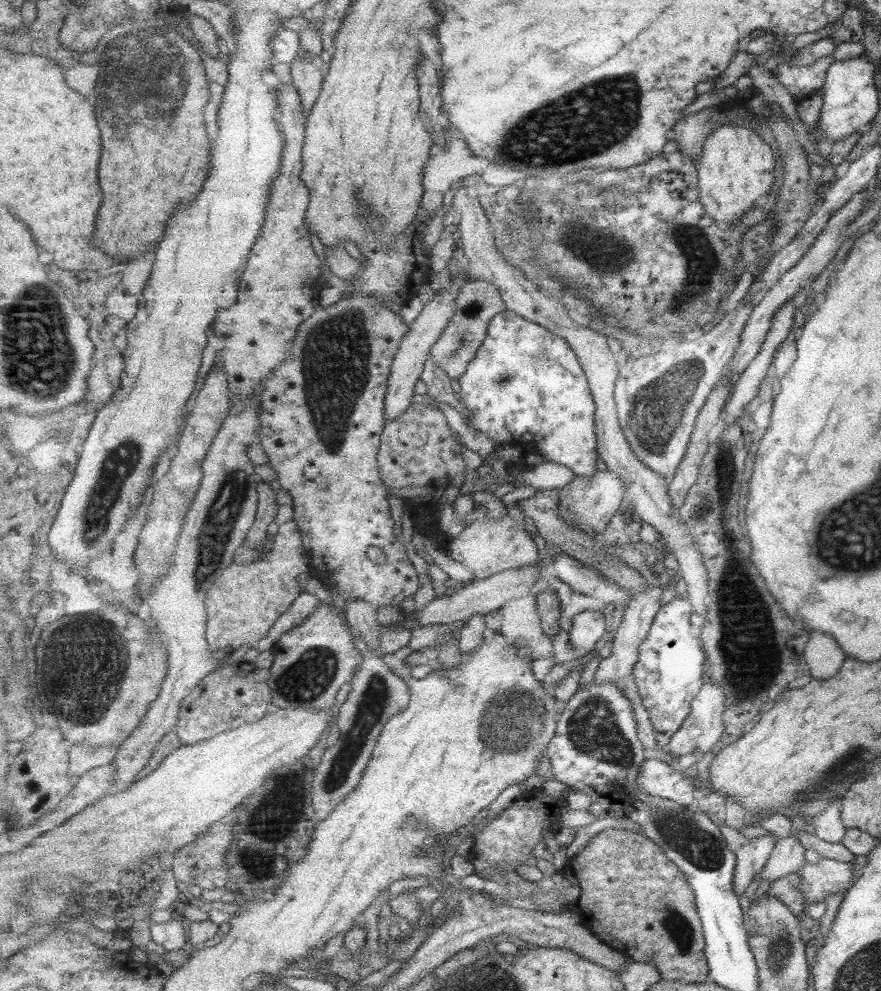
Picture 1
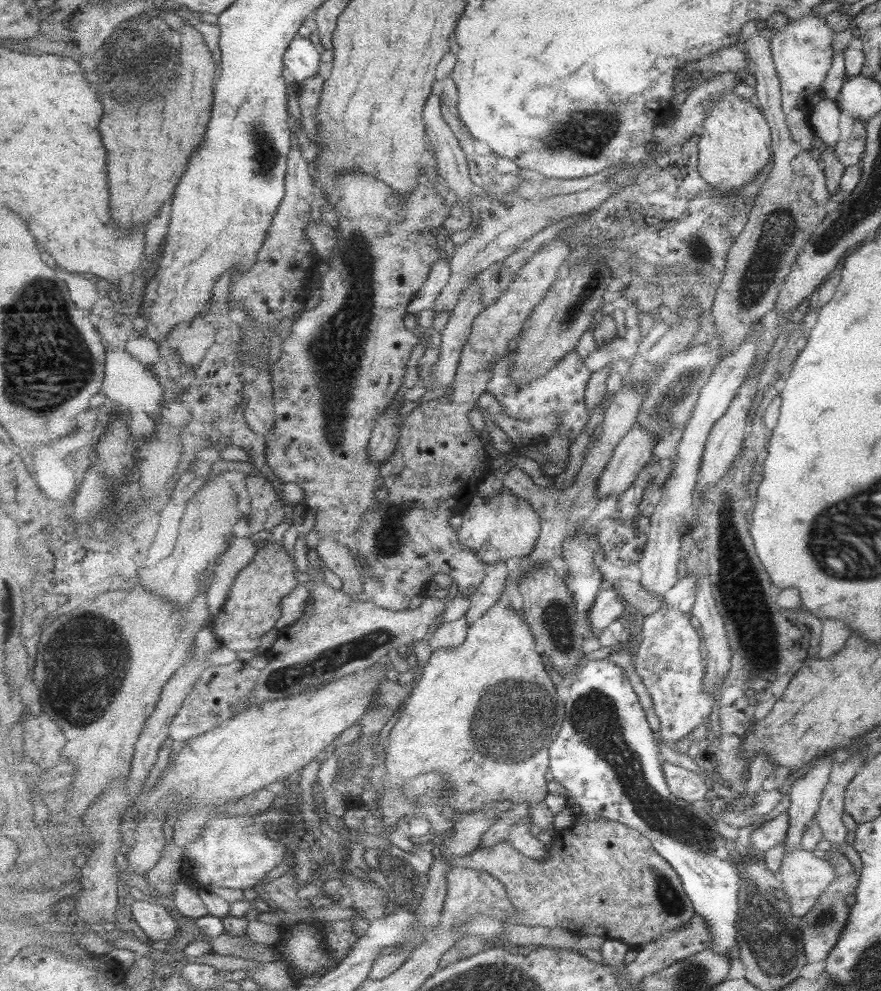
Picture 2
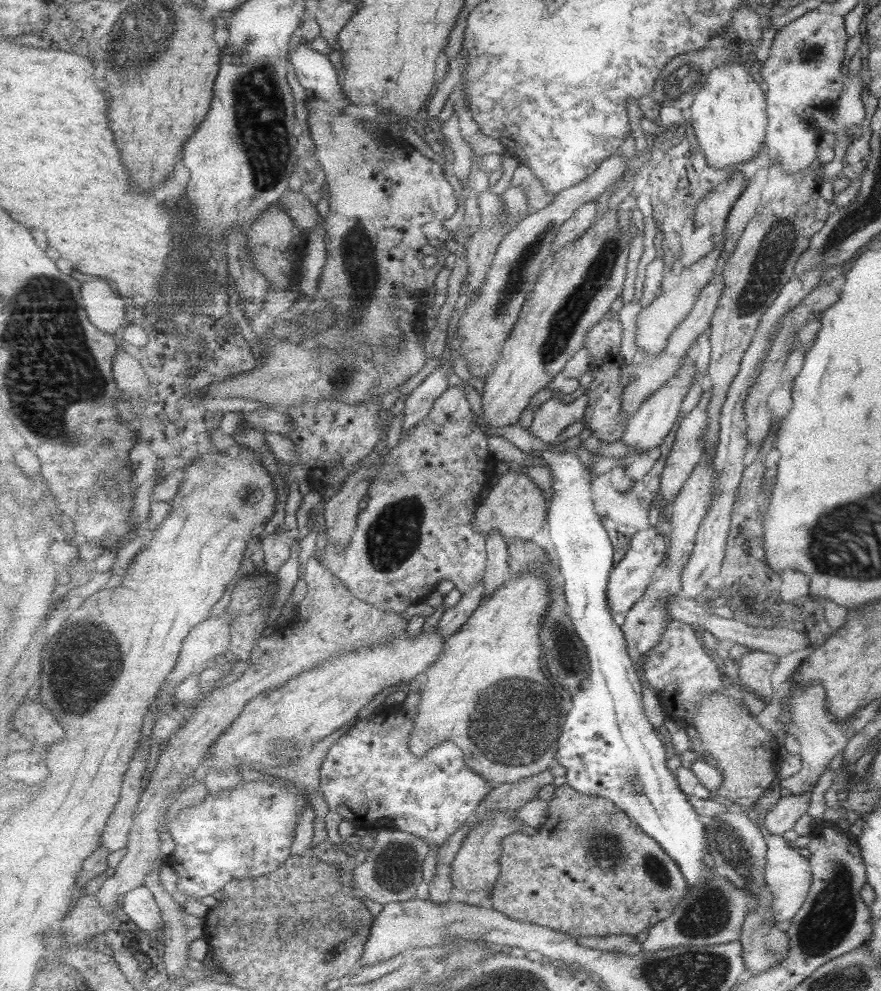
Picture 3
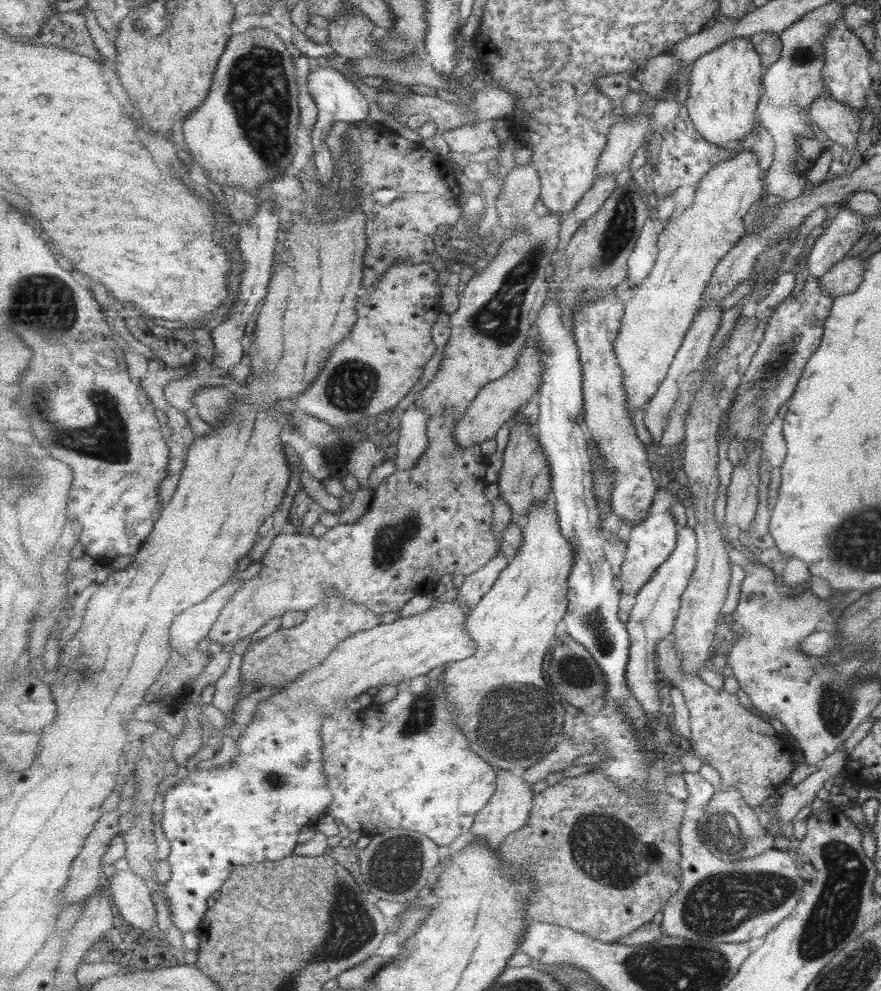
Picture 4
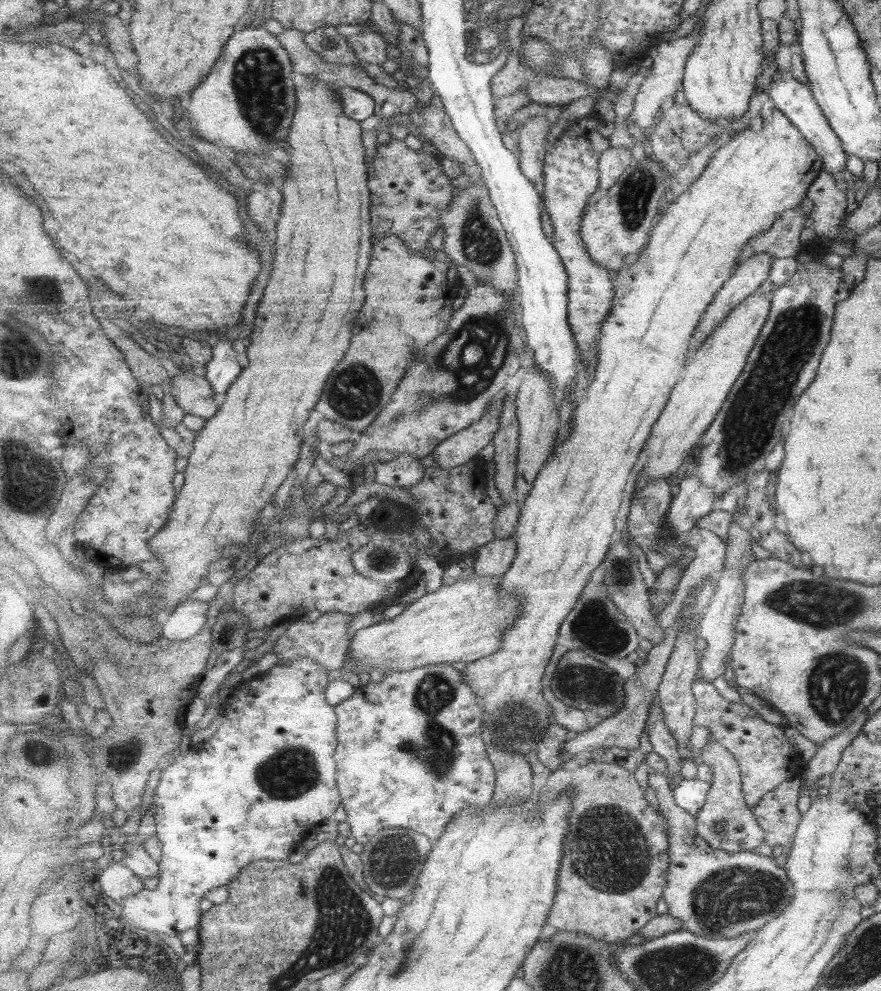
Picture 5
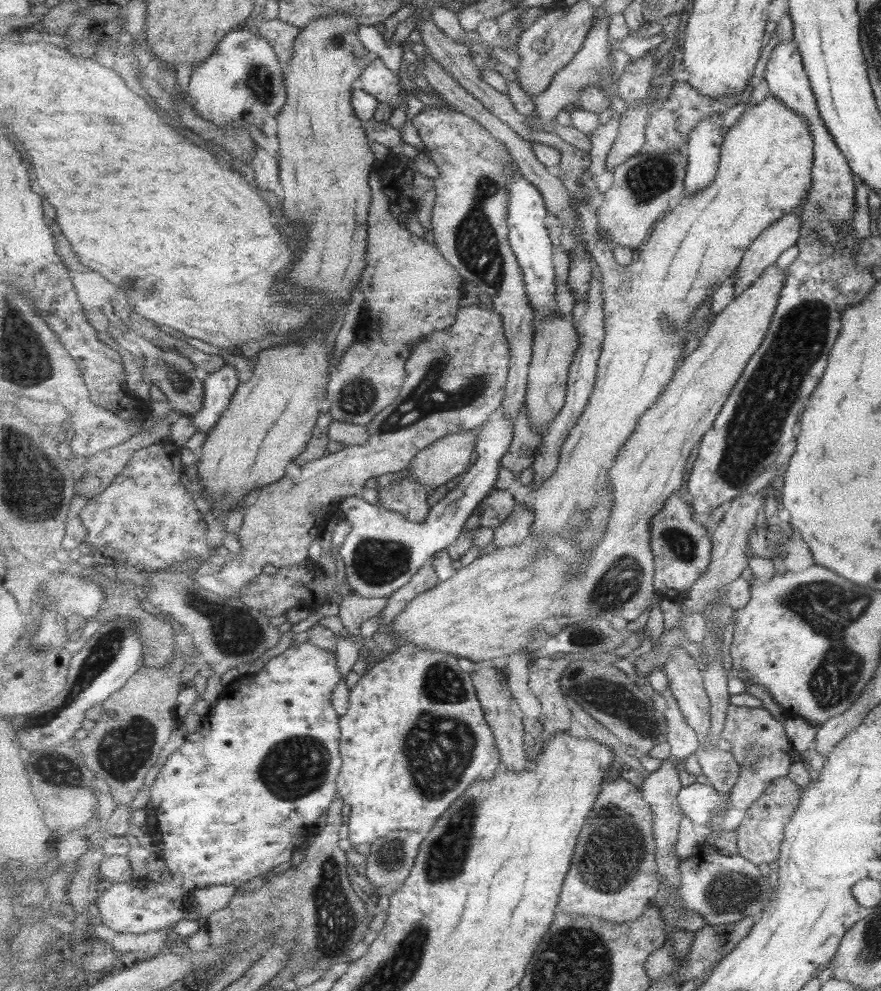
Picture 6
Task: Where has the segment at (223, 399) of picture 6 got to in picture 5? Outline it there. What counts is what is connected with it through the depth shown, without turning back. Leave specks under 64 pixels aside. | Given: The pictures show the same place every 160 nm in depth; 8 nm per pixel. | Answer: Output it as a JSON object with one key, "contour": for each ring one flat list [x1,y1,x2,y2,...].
{"contour":[[218,335,218,341,212,343,213,356,206,366,205,378,212,384,219,400,244,369,237,362,237,352,231,343,227,337]]}

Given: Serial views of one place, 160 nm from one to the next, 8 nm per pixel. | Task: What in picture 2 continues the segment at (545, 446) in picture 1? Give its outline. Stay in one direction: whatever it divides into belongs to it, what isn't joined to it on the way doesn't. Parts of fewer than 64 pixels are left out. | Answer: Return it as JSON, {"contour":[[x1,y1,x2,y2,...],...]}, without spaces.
{"contour":[[513,347,494,362,490,368,491,378,487,391,506,409,508,416,516,420,531,422,539,416,553,413,559,415,561,420,554,435,565,436,572,443,579,434,585,432,585,426,590,418,585,408,585,390,591,378,591,370,585,366,583,357,577,352,569,352,566,358,561,359,558,365,555,365,546,375,530,380,528,383,516,383,511,376,515,361]]}

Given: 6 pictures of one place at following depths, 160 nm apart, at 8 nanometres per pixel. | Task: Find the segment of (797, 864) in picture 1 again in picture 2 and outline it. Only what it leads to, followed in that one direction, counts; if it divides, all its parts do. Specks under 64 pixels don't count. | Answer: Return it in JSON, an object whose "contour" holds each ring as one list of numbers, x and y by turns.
{"contour":[[830,753,817,757,814,761,814,767,810,769,803,777,795,780,789,787,789,807,787,815,789,815,789,828,787,828,784,838,784,850,791,852,799,848,799,838,805,830,805,824,813,818,821,790,829,782,827,776,829,770,833,767]]}

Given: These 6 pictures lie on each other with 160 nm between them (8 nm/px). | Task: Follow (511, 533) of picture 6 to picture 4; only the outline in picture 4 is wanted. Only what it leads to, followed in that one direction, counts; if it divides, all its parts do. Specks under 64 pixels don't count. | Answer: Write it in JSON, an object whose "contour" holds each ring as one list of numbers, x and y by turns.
{"contour":[[501,552,481,570,465,577,459,588,458,602,464,602,468,608,474,609,495,586,499,575,509,566,510,562,510,558]]}

